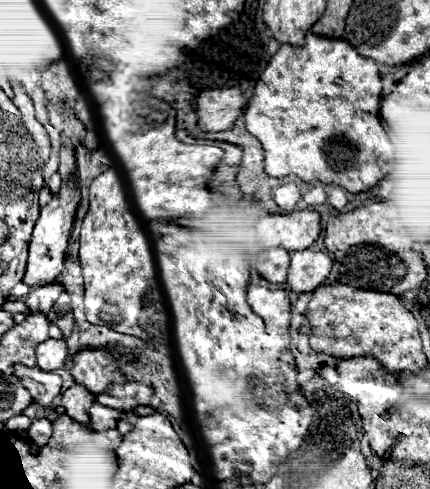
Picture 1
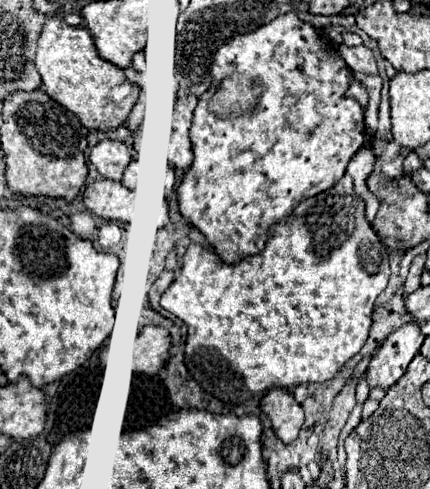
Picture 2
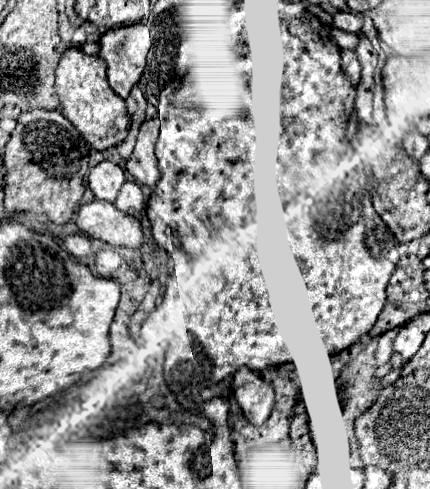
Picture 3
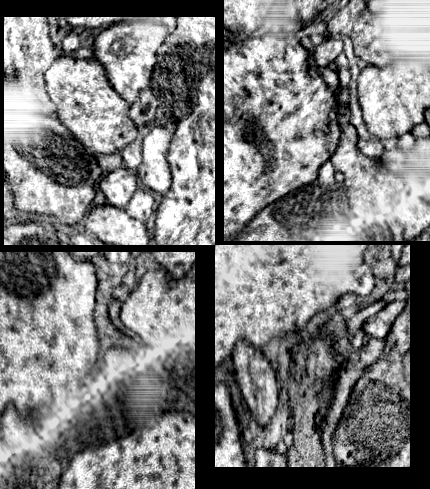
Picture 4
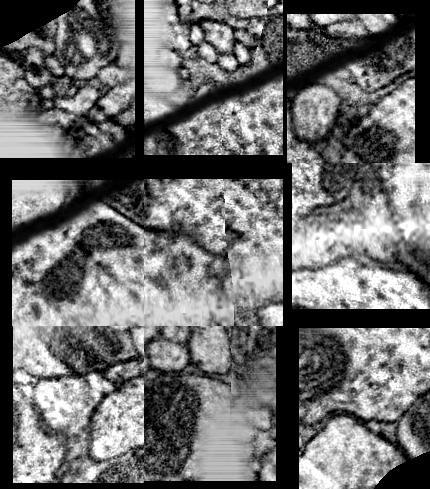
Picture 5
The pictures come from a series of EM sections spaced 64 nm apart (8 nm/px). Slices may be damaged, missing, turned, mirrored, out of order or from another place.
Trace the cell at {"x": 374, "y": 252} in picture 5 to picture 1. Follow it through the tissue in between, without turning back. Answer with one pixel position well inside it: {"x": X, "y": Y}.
{"x": 219, "y": 105}

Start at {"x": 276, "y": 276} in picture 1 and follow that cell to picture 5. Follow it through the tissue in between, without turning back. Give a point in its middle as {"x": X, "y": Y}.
{"x": 176, "y": 328}

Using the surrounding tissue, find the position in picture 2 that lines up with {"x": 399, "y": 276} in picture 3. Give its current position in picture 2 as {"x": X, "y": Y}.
{"x": 390, "y": 295}

